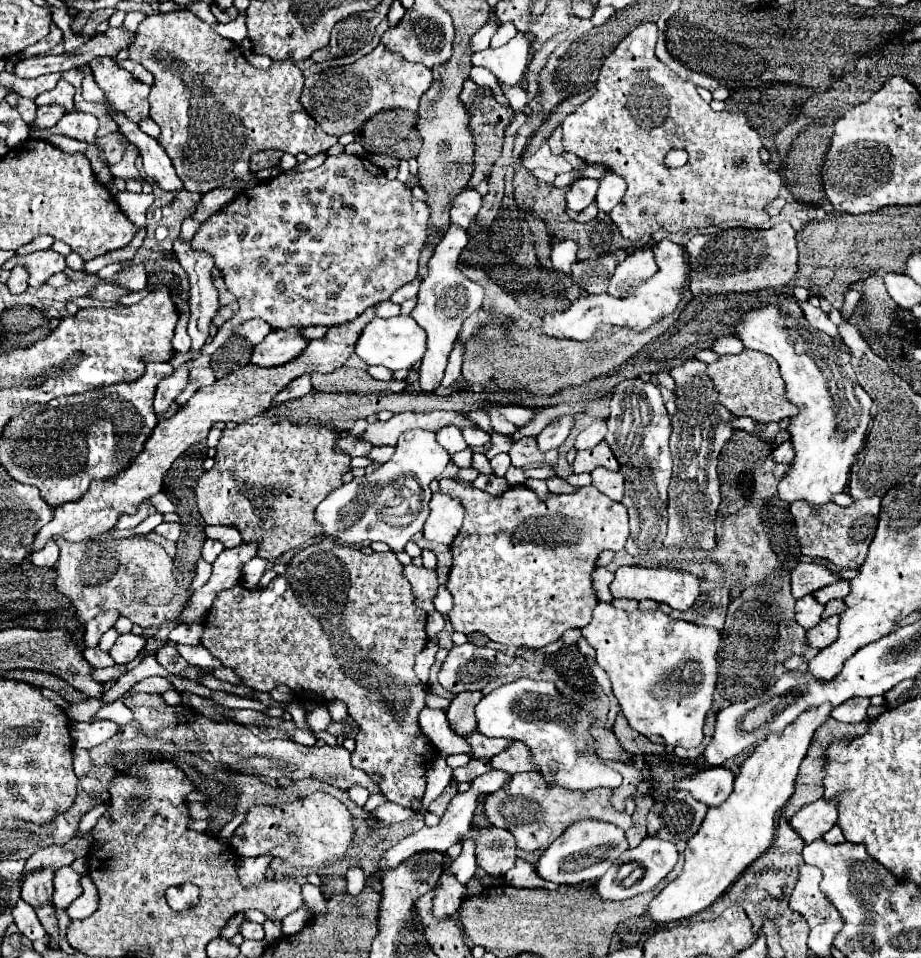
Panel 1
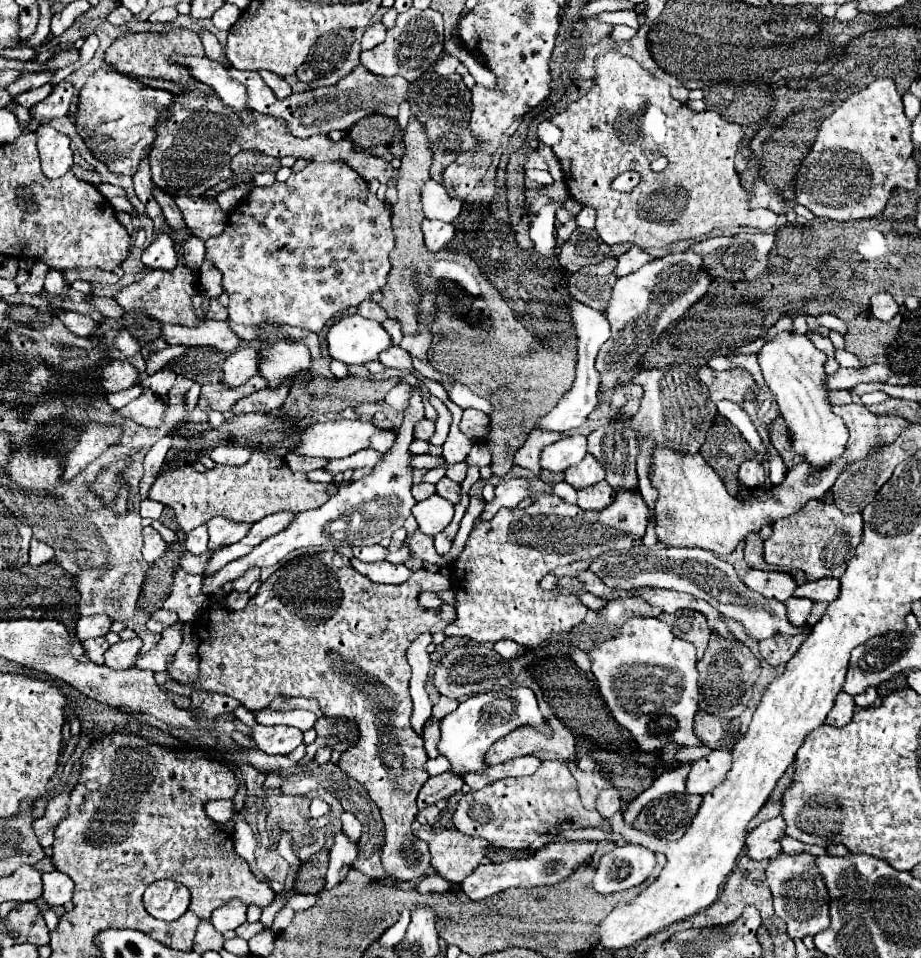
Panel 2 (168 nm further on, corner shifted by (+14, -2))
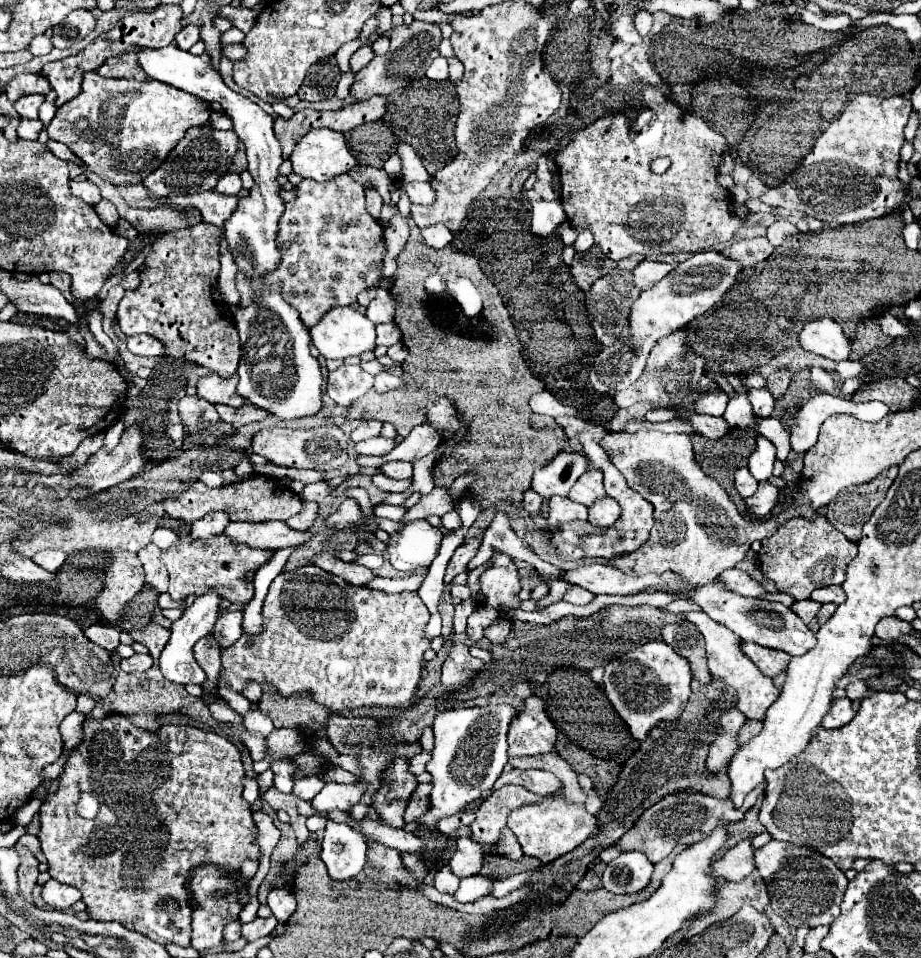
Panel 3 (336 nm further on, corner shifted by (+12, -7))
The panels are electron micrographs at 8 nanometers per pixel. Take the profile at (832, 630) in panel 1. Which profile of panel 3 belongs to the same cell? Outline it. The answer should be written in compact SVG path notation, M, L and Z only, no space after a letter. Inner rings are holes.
M743 642L743 652L757 664L757 668L775 678L779 676L791 662L791 656L789 654L783 654L779 650L767 650L765 646L759 646L759 644L751 644L751 642Z

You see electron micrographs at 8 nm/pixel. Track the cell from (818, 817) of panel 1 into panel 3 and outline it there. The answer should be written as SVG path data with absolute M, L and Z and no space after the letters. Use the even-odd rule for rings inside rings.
M749 836L741 840L737 846L727 850L727 854L715 862L713 874L725 880L741 880L755 870L755 856L753 856L753 838Z

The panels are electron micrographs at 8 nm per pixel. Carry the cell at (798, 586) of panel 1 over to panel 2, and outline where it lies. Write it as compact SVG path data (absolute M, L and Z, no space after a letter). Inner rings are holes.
M749 569L743 575L743 583L759 591L765 597L775 597L779 601L787 601L793 595L793 589L797 587L795 579L787 573L777 573L777 571L759 571L759 569Z

